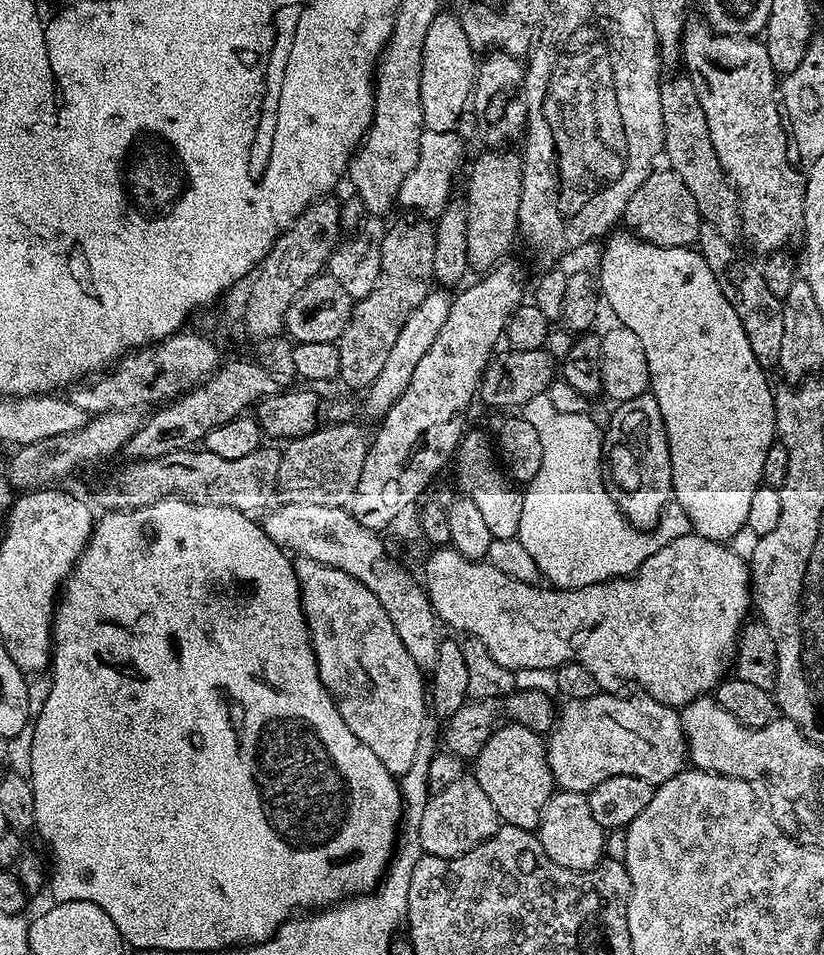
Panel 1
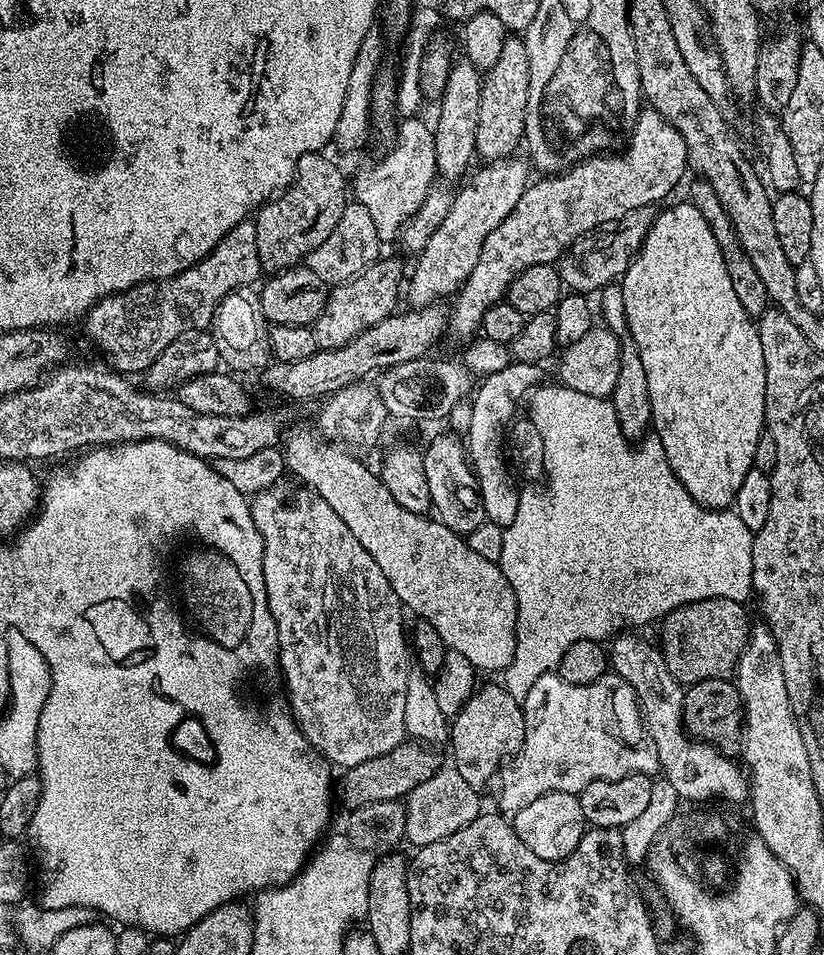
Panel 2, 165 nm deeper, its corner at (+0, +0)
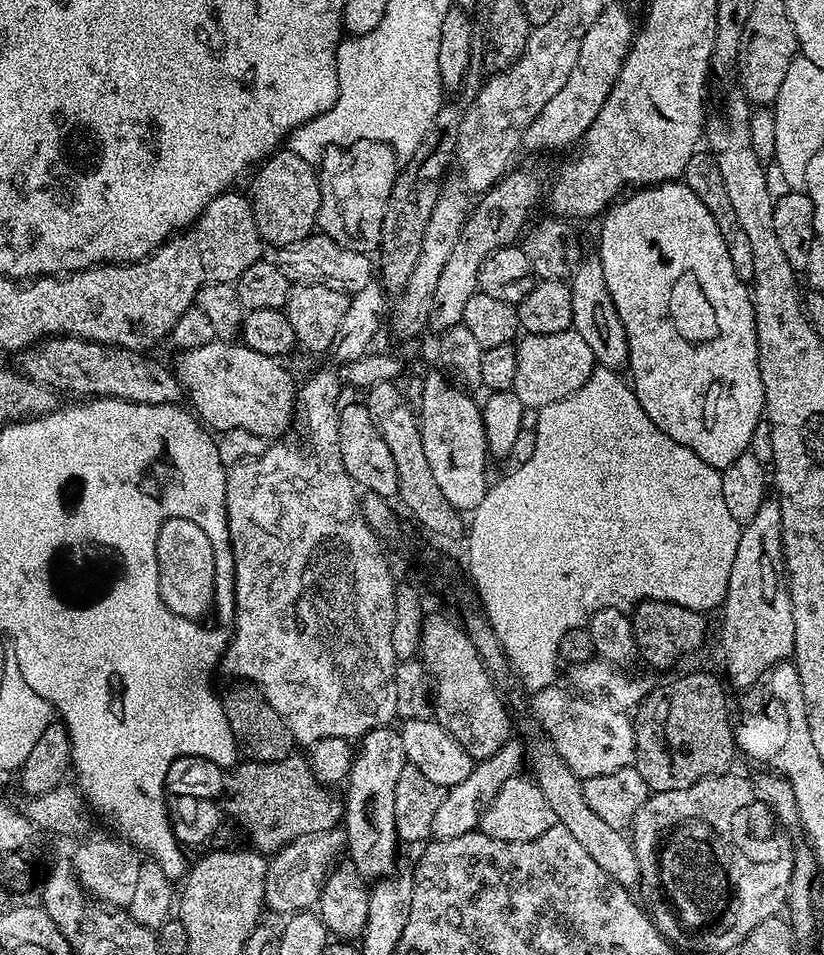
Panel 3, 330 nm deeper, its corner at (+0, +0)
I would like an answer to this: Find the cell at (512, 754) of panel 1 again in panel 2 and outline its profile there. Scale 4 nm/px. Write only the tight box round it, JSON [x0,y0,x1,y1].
[450,683,525,789]

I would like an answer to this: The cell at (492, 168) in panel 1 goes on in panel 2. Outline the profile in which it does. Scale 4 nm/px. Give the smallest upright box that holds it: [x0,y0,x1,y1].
[476,34,530,161]

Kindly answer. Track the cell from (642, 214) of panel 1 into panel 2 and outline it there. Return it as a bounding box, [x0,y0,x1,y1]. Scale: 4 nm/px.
[558,207,657,294]

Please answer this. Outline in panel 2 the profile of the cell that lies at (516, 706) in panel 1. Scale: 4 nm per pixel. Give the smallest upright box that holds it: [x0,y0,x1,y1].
[338,738,442,809]

